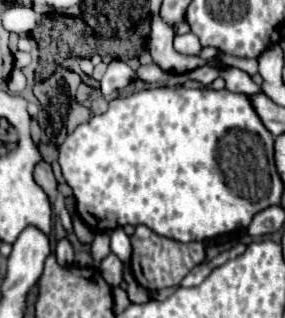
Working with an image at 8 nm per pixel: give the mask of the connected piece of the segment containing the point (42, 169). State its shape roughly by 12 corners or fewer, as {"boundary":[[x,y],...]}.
{"boundary":[[44,160],[34,170],[34,180],[54,202],[58,196],[52,166]]}

